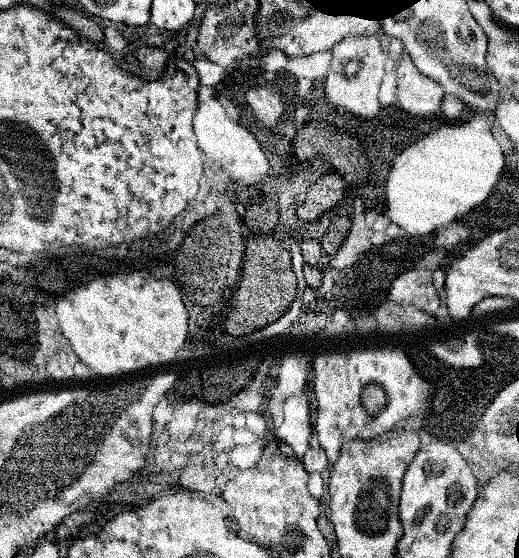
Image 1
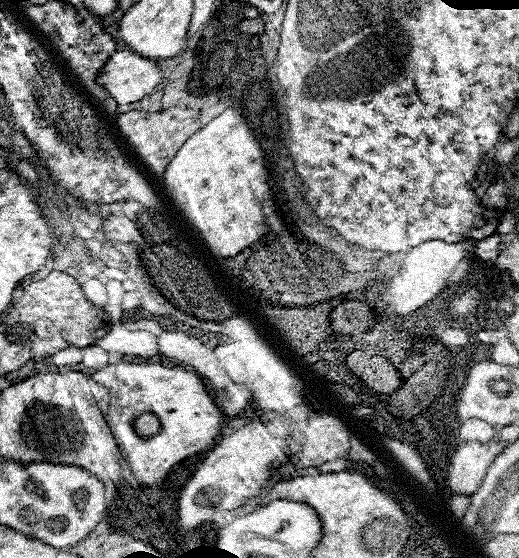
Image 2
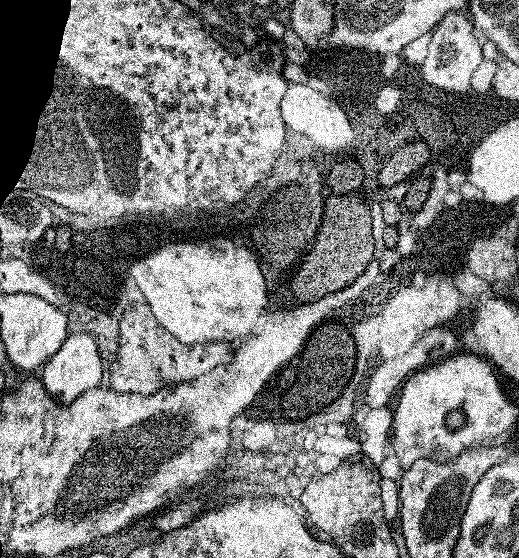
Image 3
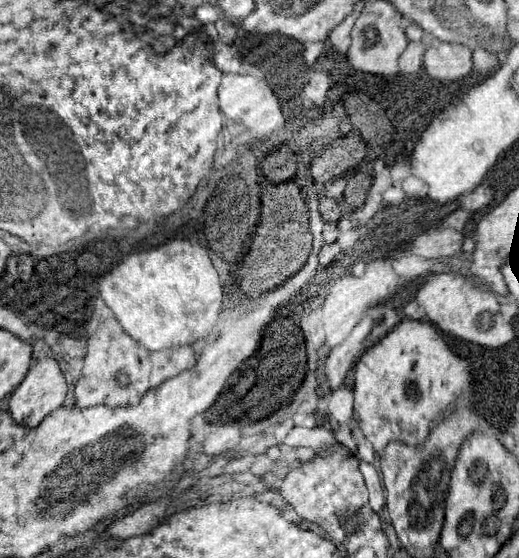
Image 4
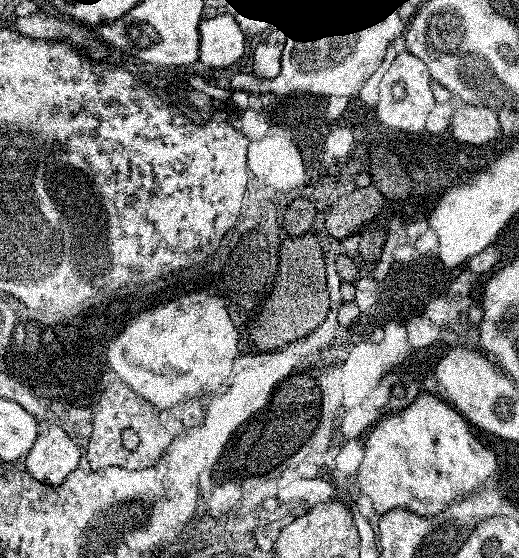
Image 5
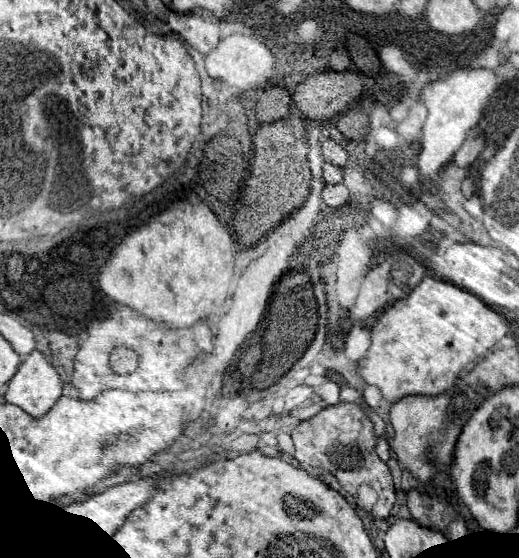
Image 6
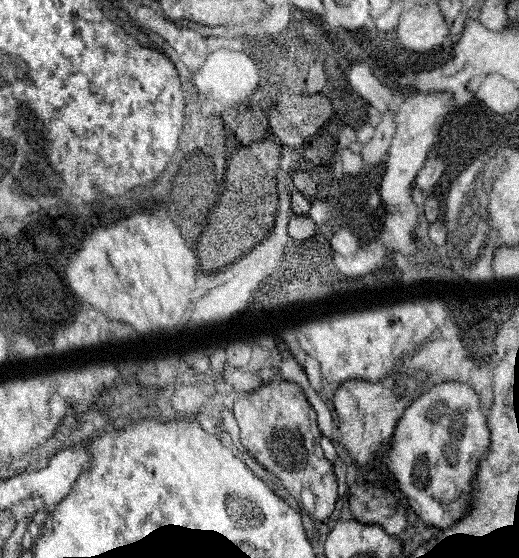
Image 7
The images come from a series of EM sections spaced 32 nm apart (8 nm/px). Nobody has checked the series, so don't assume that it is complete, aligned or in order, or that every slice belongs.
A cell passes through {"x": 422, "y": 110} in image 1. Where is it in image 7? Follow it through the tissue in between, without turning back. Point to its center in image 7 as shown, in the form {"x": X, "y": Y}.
{"x": 422, "y": 28}

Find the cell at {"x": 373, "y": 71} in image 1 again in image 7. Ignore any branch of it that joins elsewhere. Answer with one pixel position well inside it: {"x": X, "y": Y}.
{"x": 346, "y": 1}

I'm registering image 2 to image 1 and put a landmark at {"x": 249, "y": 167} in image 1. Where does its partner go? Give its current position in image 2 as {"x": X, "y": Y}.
{"x": 400, "y": 296}

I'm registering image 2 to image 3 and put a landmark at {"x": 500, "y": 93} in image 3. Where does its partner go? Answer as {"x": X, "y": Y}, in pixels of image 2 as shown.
{"x": 456, "y": 456}

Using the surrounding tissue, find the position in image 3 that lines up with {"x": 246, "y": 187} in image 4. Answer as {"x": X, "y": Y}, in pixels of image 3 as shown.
{"x": 307, "y": 196}

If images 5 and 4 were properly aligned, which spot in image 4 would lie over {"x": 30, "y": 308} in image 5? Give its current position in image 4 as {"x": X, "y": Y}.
{"x": 23, "y": 244}

